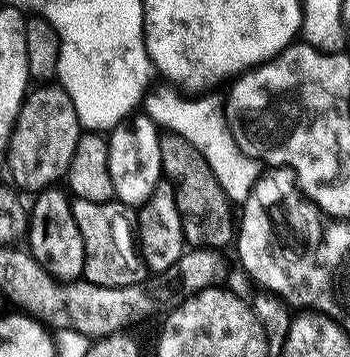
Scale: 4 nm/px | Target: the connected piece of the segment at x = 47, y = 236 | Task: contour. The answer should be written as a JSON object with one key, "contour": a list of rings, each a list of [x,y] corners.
{"contour":[[[50,187],[32,198],[33,209],[28,210],[27,249],[35,260],[59,282],[74,282],[83,271],[83,237],[79,235],[75,216],[72,215],[71,197],[64,188]]]}

